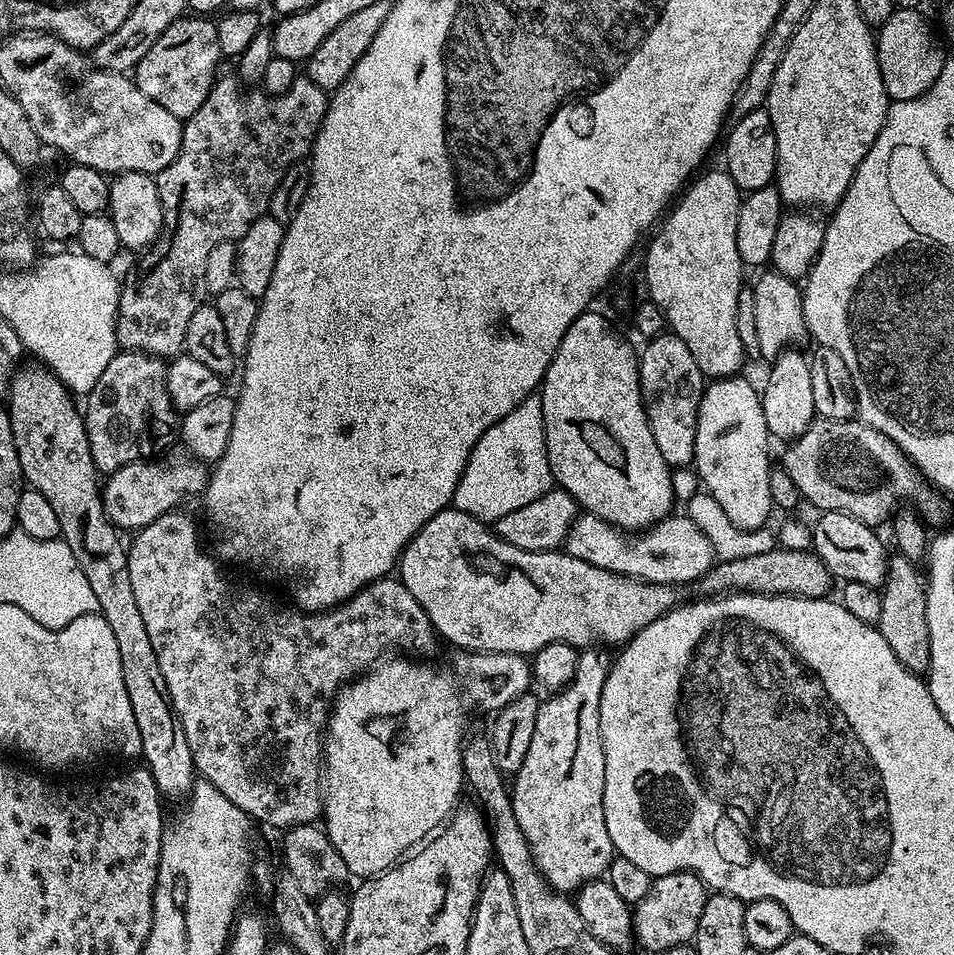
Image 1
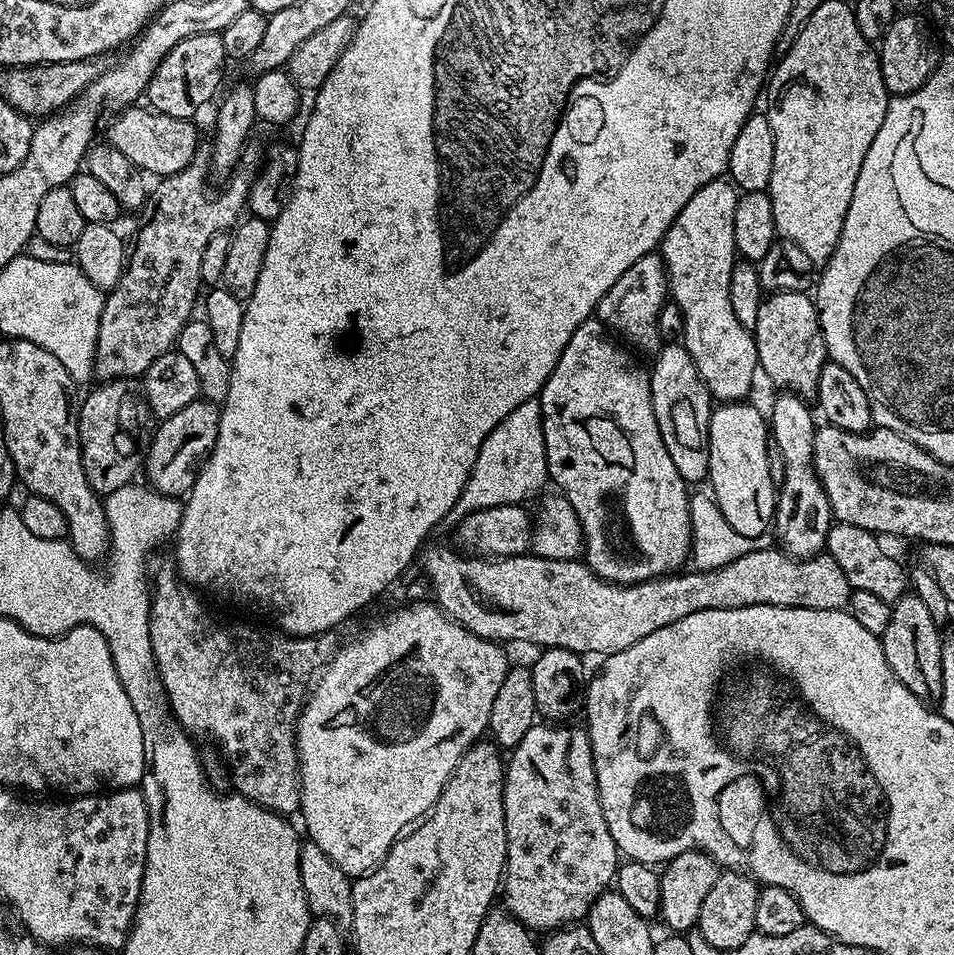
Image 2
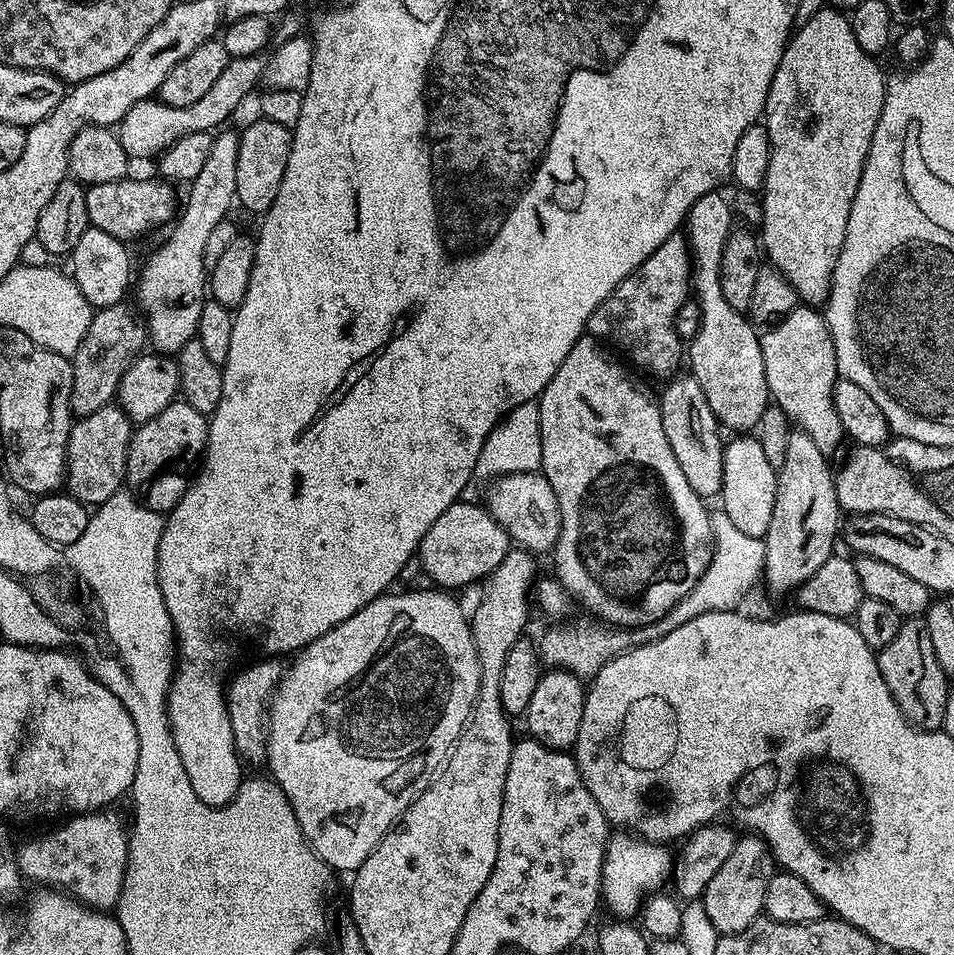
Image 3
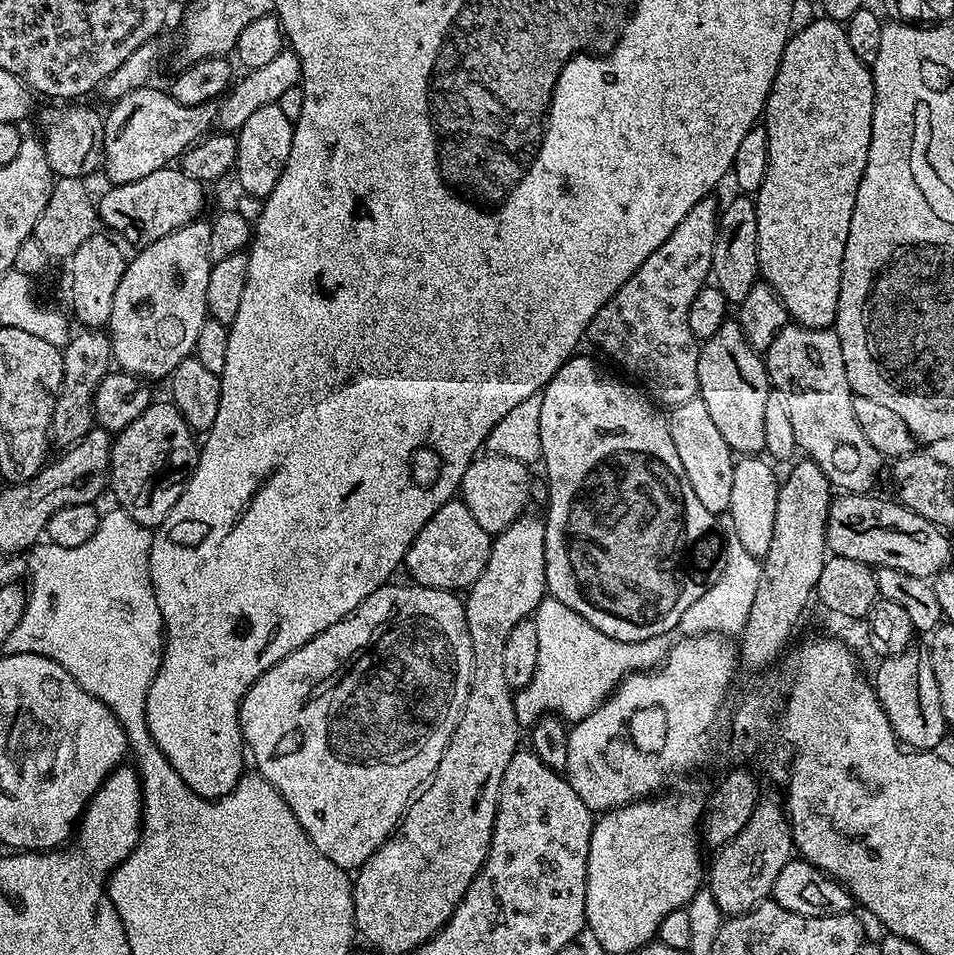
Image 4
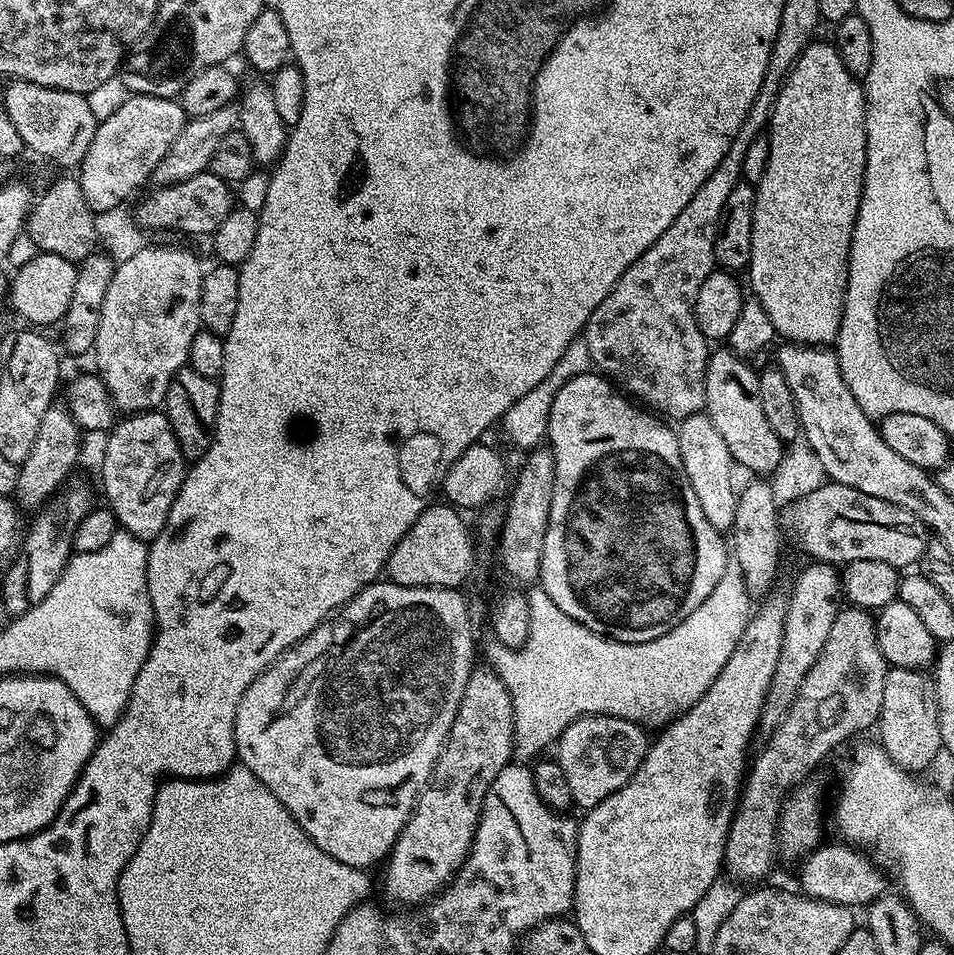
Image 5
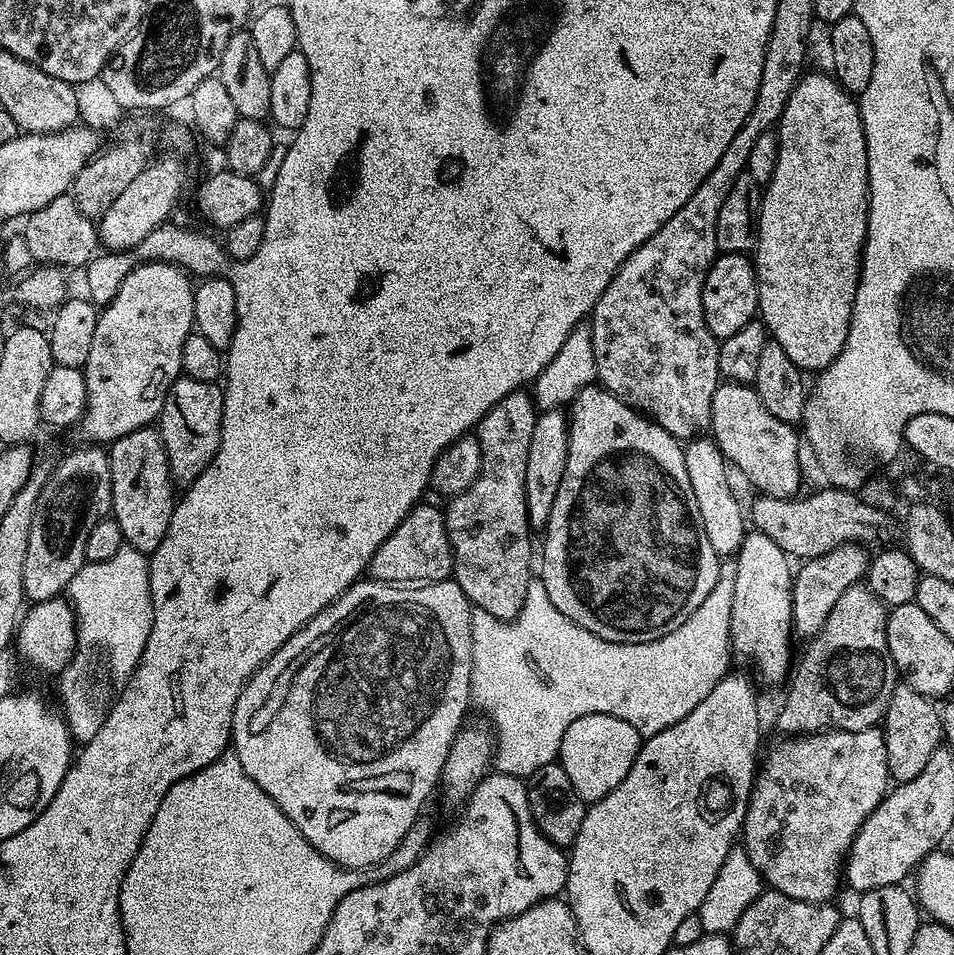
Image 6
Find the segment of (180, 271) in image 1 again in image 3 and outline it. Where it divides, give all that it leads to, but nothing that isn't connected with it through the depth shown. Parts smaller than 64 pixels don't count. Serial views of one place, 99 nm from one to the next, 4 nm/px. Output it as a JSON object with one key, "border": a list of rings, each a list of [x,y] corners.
{"border":[[[122,303],[93,311],[92,321],[86,330],[86,338],[82,338],[82,346],[78,346],[78,350],[70,357],[72,361],[72,393],[70,394],[70,402],[72,403],[73,417],[89,416],[94,414],[94,410],[102,410],[102,406],[113,403],[116,400],[118,386],[122,382],[122,374],[126,374],[126,370],[132,365],[133,360],[145,351],[145,321],[135,311],[132,313],[128,307],[127,303]]]}

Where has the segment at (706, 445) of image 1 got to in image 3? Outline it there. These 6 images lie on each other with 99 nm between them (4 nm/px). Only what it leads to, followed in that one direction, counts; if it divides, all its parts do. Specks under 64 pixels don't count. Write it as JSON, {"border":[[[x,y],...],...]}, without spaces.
{"border":[[[736,434],[724,445],[722,458],[722,486],[719,499],[724,500],[722,510],[742,530],[742,534],[763,538],[770,530],[770,517],[774,514],[777,469],[770,466],[762,446],[758,446],[755,435]]]}

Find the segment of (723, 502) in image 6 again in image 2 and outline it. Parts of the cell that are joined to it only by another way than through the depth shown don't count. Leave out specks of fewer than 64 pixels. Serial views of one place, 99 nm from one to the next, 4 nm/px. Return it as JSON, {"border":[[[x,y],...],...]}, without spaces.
{"border":[[[668,342],[655,353],[656,365],[651,365],[650,398],[654,406],[654,418],[658,422],[658,434],[670,450],[670,459],[682,474],[685,484],[707,481],[710,466],[708,449],[708,423],[712,417],[714,401],[708,393],[708,387],[702,382],[694,366],[694,358],[686,351],[683,343]]]}

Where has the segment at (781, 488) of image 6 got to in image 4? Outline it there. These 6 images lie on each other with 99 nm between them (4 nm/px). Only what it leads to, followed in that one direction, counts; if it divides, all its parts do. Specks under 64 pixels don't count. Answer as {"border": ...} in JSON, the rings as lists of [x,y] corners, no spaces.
{"border":[[[728,318],[708,340],[700,345],[698,358],[699,399],[706,402],[714,426],[736,454],[764,452],[763,406],[770,391],[766,360],[744,341],[744,335],[735,319]]]}

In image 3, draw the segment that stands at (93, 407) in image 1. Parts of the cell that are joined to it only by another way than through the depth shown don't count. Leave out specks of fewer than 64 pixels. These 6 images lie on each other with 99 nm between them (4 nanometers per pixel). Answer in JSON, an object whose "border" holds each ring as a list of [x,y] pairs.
{"border":[[[115,403],[102,406],[102,410],[94,410],[94,414],[81,416],[73,423],[68,439],[66,488],[75,500],[99,506],[125,487],[126,458],[133,431],[132,420]]]}

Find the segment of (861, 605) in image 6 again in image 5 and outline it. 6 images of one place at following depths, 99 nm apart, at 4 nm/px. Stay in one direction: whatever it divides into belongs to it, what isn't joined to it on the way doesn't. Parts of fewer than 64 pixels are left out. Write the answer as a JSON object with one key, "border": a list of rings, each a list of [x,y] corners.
{"border":[[[841,607],[840,613],[834,618],[834,626],[830,626],[830,638],[826,638],[826,646],[822,646],[822,654],[818,654],[818,662],[810,666],[810,674],[806,674],[806,682],[802,682],[802,690],[798,690],[798,698],[794,698],[794,706],[790,706],[781,724],[763,745],[764,749],[757,756],[755,753],[751,761],[750,771],[742,785],[740,802],[732,815],[732,825],[724,847],[722,868],[733,881],[741,885],[763,881],[760,879],[771,870],[772,863],[775,862],[776,856],[778,857],[780,812],[788,799],[788,793],[807,777],[804,775],[811,768],[818,767],[839,744],[851,736],[858,735],[859,732],[866,731],[871,724],[873,727],[879,721],[882,690],[886,686],[889,667],[882,650],[878,650],[873,613],[862,608]]]}

